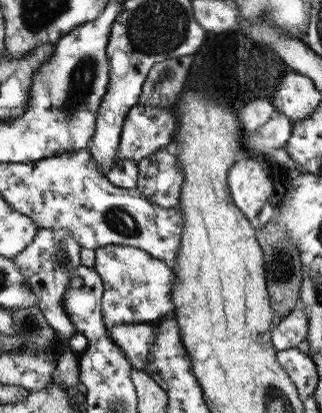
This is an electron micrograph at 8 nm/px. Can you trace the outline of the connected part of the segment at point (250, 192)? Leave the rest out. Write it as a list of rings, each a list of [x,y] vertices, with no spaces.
[[[243,156],[230,171],[230,196],[247,218],[255,220],[263,204],[273,194],[273,182],[257,164],[257,160]]]

